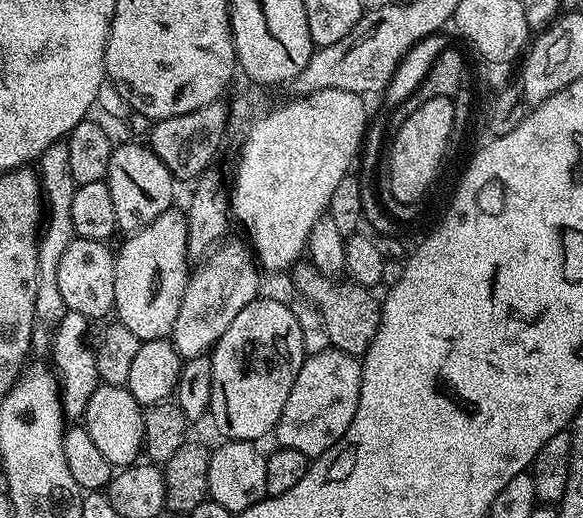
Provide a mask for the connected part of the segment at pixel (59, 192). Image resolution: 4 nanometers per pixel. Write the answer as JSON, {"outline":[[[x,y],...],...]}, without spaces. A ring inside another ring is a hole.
{"outline":[[[60,140],[46,148],[38,160],[39,181],[42,184],[43,198],[46,206],[46,216],[39,236],[38,245],[38,283],[36,307],[34,308],[35,329],[30,340],[31,352],[44,356],[51,350],[53,330],[60,324],[67,312],[66,304],[60,296],[57,286],[56,272],[60,258],[74,239],[72,227],[72,200],[77,189],[72,176],[72,166],[69,164],[69,150],[66,141]]]}

